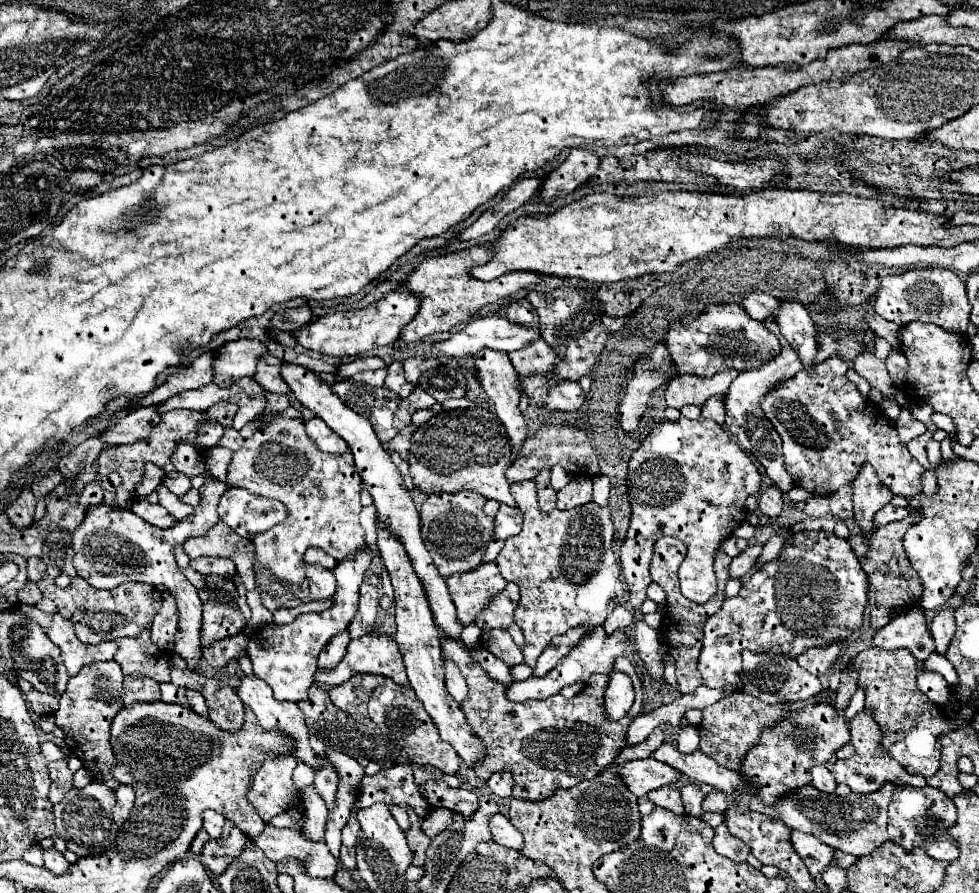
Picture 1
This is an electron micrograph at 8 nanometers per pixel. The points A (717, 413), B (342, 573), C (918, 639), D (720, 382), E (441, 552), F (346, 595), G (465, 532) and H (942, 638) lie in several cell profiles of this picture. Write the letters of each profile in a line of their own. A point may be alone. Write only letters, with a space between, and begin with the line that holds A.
A
B F
C
D
E G
H

